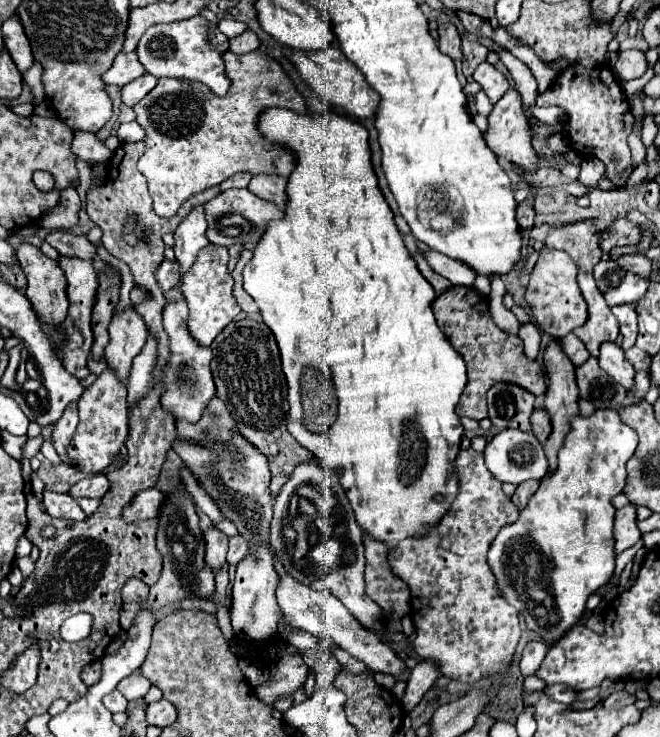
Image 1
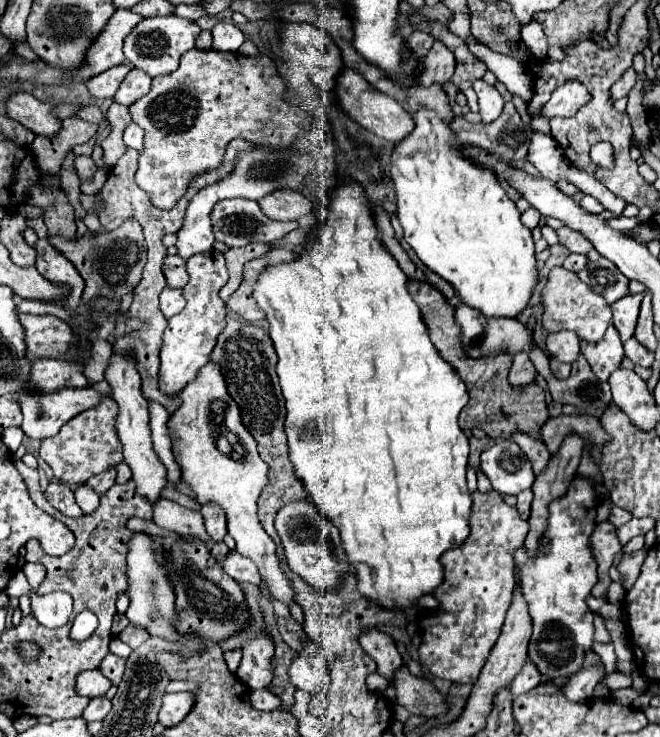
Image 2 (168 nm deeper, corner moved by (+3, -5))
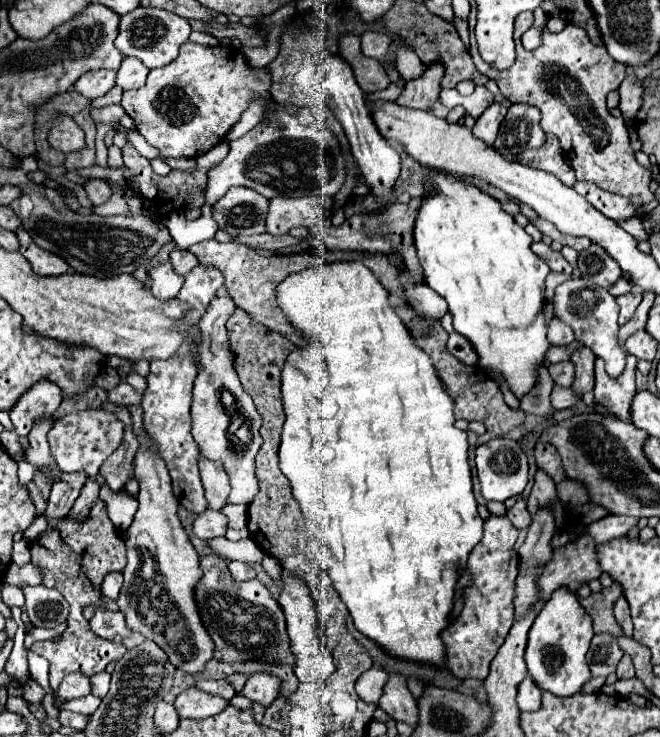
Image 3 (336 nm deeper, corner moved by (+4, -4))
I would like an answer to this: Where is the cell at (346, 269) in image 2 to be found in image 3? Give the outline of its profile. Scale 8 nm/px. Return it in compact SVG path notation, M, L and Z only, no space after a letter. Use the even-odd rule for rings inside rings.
M337 262L321 268L303 270L299 274L291 274L277 286L277 298L289 322L301 330L307 342L305 348L297 348L289 356L281 372L281 380L283 380L281 390L283 390L287 420L283 424L283 434L281 434L279 468L289 478L293 498L299 502L309 544L315 546L317 560L321 562L321 566L329 570L331 584L335 592L341 596L341 600L345 602L353 618L353 624L361 634L365 634L385 654L393 658L409 660L417 664L429 664L435 668L447 668L447 656L445 656L445 644L441 640L441 632L451 622L453 594L461 570L465 570L471 550L481 542L483 536L483 520L477 512L477 502L473 498L471 468L467 460L467 434L455 428L453 400L451 396L447 396L445 388L441 386L441 380L437 378L437 372L431 364L431 356L425 354L419 346L415 346L407 328L403 326L395 310L389 306L387 300L389 292L377 282L375 274L361 262L343 262L343 264Z

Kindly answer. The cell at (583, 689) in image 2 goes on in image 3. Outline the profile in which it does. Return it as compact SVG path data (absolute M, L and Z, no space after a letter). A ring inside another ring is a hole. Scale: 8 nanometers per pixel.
M607 632L595 634L593 640L591 640L591 648L587 652L591 674L593 676L609 676L609 674L613 674L623 654L625 652L617 644L617 638L613 638Z

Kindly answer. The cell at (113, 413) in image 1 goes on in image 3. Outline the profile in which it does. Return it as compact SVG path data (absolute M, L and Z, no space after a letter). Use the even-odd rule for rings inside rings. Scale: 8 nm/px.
M103 408L97 410L83 410L83 412L73 412L63 418L59 418L53 428L47 434L51 454L57 460L59 468L63 472L79 472L85 470L89 478L95 478L99 472L99 466L107 460L111 452L117 450L123 442L123 424Z

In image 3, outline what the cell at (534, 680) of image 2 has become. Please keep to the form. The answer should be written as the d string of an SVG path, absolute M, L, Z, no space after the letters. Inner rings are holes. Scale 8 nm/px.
M529 676L519 686L517 704L519 704L521 712L535 712L541 706L541 690L537 688L537 684L533 684L533 680Z

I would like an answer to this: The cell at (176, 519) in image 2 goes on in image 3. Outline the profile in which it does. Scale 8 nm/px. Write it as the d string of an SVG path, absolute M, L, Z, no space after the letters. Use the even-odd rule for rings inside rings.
M205 510L193 522L193 532L203 540L225 536L225 530L227 530L227 516L217 510Z

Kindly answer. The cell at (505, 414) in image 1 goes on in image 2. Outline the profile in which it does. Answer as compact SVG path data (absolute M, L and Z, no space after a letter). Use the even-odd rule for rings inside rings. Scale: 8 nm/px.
M512 433L512 441L520 445L520 449L532 461L534 473L538 475L546 467L548 459L550 459L550 453L548 453L546 445L542 441L534 441L534 437L530 437L528 433Z

